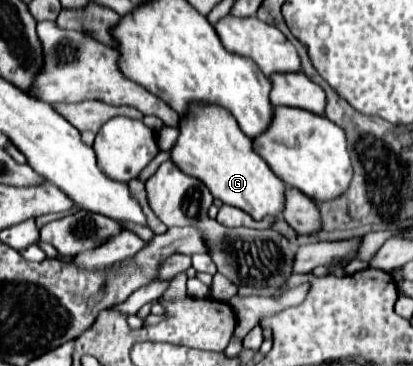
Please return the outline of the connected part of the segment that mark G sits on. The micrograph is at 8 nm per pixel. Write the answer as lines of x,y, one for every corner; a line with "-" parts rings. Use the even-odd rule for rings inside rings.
195,107
187,119
179,119
179,137
175,145
171,147
171,161
175,167
179,167
185,175
195,177
203,181
203,185
211,191
215,199
219,199
225,205
233,205
237,209
243,209
253,219
263,219
265,215
279,217
283,203
285,203
285,183
269,169
269,165
253,151
251,139
239,131
239,125
235,123
233,115
227,115
223,107

